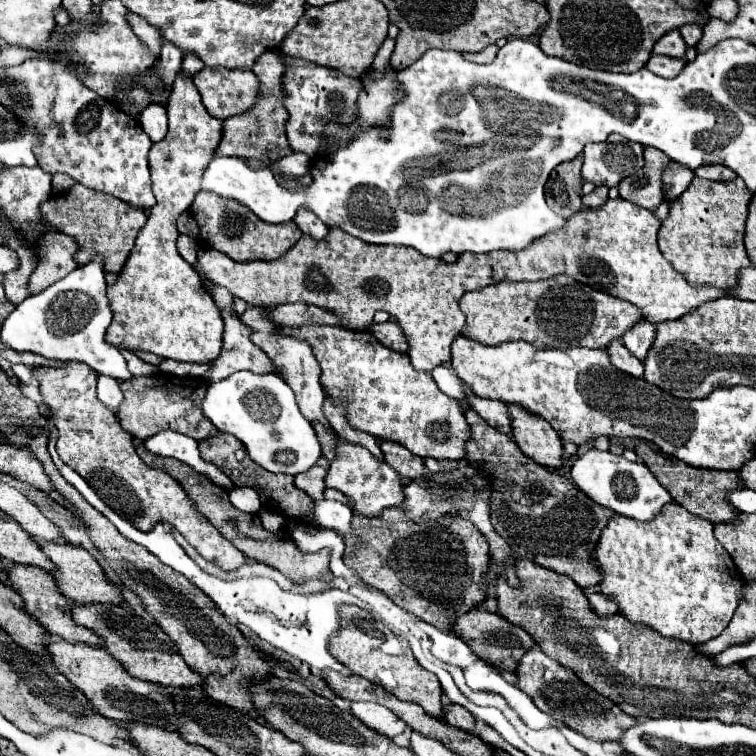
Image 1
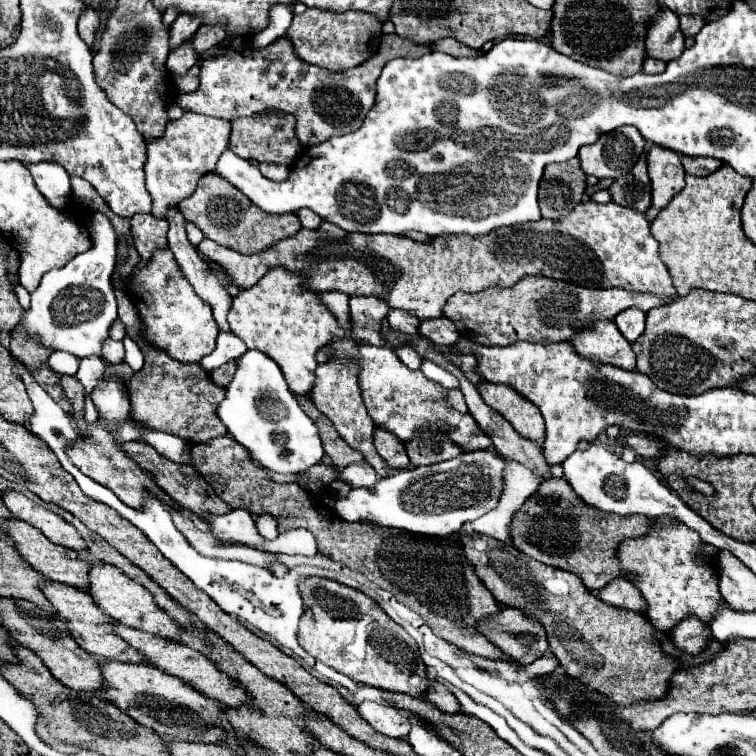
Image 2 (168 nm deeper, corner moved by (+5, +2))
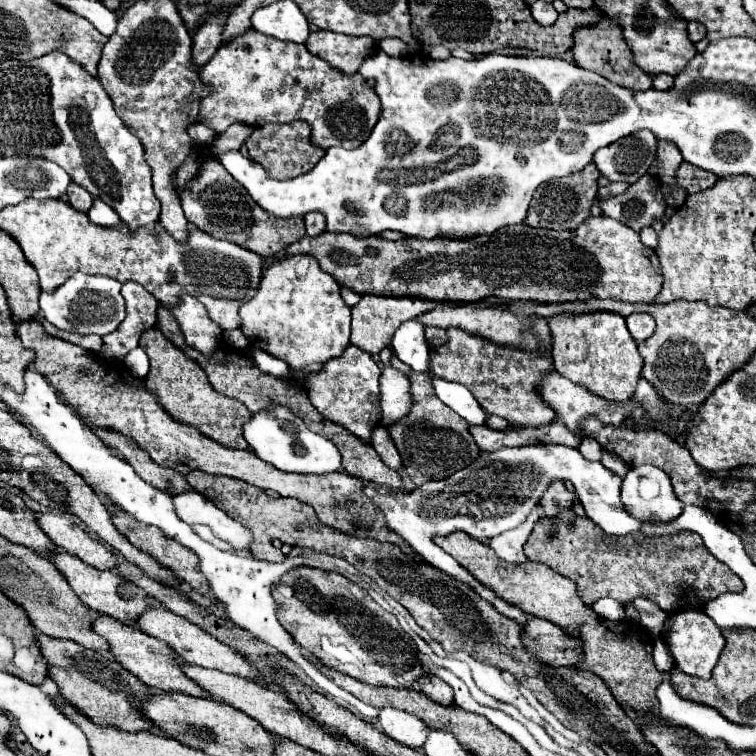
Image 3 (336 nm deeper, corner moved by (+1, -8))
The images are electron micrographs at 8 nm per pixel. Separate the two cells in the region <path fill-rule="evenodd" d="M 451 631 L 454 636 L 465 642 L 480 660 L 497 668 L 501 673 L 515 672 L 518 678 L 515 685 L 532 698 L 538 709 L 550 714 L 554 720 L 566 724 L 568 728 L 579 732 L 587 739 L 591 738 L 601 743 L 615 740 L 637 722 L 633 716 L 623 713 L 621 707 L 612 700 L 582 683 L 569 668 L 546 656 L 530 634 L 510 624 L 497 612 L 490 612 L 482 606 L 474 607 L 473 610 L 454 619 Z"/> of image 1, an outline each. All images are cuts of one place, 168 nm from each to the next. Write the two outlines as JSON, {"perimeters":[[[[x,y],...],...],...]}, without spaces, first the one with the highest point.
{"perimeters":[[[[482,606],[474,607],[473,610],[469,610],[462,616],[457,616],[454,619],[451,631],[454,636],[458,636],[462,642],[469,646],[477,658],[484,660],[493,668],[497,668],[501,673],[515,672],[522,656],[528,650],[537,647],[534,639],[524,629],[510,624],[497,612],[490,612]]],[[[540,647],[528,650],[522,656],[515,674],[518,678],[515,685],[532,698],[538,709],[550,714],[554,720],[566,724],[568,728],[579,732],[587,739],[591,738],[601,743],[615,740],[637,722],[633,716],[623,713],[621,707],[614,704],[612,700],[582,683],[582,680],[578,679],[569,668],[546,656]]]]}

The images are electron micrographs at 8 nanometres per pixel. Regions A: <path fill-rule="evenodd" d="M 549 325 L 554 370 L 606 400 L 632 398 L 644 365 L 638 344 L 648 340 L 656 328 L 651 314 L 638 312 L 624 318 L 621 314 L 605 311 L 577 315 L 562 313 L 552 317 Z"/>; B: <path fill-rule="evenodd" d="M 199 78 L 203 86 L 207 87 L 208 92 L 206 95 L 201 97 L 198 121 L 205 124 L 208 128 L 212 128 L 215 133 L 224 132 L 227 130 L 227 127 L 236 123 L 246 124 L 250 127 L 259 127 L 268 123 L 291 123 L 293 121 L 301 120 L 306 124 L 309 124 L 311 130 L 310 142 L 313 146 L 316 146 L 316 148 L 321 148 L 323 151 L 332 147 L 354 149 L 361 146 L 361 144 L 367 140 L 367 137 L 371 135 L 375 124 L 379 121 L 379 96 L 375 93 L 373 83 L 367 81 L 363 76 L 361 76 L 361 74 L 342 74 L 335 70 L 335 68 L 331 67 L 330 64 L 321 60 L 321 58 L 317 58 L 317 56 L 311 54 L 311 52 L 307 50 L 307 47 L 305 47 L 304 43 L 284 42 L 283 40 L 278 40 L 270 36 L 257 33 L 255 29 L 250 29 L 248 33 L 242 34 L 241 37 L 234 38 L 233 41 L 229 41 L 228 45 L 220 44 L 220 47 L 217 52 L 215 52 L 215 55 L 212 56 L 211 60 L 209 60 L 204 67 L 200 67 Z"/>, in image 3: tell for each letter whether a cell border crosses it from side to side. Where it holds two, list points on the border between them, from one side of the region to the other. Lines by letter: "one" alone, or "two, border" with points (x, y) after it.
A: two, border (625, 318), (626, 328), (637, 345)
B: one

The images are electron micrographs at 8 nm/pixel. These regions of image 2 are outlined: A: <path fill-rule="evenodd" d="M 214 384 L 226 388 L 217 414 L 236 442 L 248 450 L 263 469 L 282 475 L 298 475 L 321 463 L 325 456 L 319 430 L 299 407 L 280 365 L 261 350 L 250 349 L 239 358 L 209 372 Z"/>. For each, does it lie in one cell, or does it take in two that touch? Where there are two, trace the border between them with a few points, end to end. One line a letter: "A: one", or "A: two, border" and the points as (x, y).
A: two, border (238, 361), (237, 367), (226, 387)

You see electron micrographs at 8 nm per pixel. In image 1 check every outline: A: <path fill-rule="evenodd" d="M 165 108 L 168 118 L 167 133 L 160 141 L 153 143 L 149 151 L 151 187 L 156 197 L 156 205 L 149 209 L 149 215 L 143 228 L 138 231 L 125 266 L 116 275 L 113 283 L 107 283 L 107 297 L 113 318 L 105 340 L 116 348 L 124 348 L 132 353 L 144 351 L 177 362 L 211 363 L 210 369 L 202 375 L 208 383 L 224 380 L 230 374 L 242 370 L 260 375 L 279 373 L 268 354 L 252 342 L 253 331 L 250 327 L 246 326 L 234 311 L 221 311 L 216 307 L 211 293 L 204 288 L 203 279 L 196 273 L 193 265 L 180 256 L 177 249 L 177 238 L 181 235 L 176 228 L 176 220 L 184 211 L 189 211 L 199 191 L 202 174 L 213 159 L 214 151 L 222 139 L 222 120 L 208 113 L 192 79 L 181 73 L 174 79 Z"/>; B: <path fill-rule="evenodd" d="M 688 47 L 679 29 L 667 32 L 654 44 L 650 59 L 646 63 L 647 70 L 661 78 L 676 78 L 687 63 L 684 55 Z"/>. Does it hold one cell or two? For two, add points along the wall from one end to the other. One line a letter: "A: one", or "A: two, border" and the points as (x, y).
A: two, border (221, 311), (223, 322), (222, 343), (219, 354), (211, 363)
B: two, border (651, 54), (667, 55), (683, 58)

